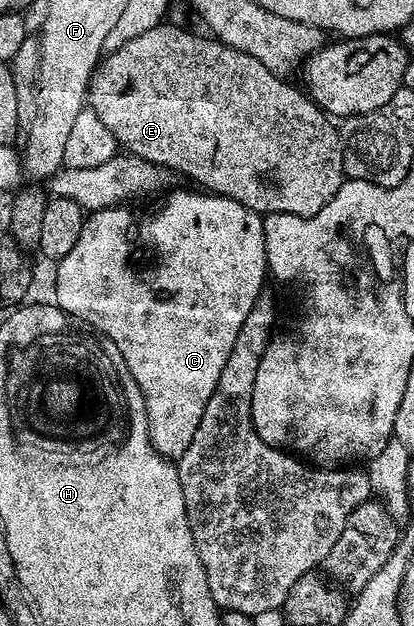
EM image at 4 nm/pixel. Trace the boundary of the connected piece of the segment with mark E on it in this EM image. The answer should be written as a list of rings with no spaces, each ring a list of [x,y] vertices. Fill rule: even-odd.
[[[169,25],[156,26],[143,32],[143,36],[135,36],[135,40],[127,40],[123,48],[106,53],[97,69],[93,71],[93,79],[89,82],[87,106],[97,113],[99,120],[103,120],[103,124],[107,124],[107,129],[110,130],[111,136],[115,136],[118,147],[122,151],[134,154],[137,158],[154,162],[168,171],[178,170],[179,173],[186,174],[195,181],[192,183],[202,191],[221,194],[225,198],[243,204],[243,208],[251,208],[256,214],[262,216],[294,214],[309,218],[315,212],[319,212],[319,208],[323,208],[323,204],[327,204],[327,200],[331,200],[331,196],[335,196],[335,192],[339,192],[341,185],[347,181],[343,164],[345,148],[341,145],[341,131],[334,125],[329,115],[314,104],[304,89],[296,90],[282,75],[273,74],[267,68],[263,68],[263,64],[259,64],[255,56],[247,56],[247,52],[239,52],[212,36],[200,38],[199,35],[192,34],[181,26]]]

